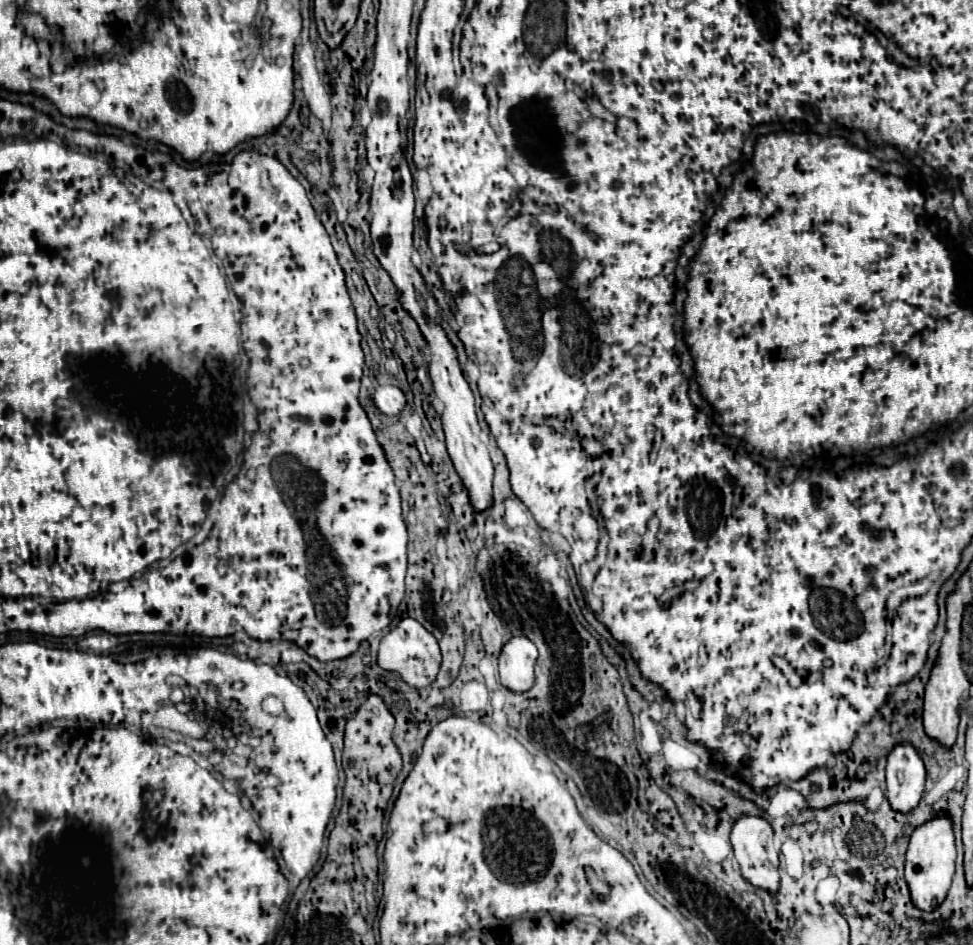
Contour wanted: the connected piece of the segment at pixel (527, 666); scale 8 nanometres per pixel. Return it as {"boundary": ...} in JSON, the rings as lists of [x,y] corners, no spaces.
{"boundary":[[[513,637],[499,655],[499,673],[501,683],[515,691],[523,693],[533,687],[533,667],[537,661],[537,647],[527,637]]]}

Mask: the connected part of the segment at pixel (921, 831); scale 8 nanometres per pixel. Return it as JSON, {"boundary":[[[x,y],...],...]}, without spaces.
{"boundary":[[[937,815],[925,825],[917,827],[911,835],[905,861],[905,881],[911,891],[911,901],[921,911],[935,911],[947,897],[951,887],[951,877],[955,873],[955,837],[951,829],[951,819]]]}

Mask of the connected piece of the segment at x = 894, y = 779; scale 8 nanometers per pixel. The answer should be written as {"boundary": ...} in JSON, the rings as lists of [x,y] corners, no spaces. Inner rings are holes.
{"boundary":[[[897,745],[887,757],[887,801],[893,811],[911,813],[925,789],[925,765],[913,745]]]}

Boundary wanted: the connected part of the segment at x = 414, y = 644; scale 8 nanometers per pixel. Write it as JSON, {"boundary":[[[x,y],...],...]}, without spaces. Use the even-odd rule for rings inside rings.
{"boundary":[[[403,619],[381,639],[377,663],[381,669],[399,673],[407,685],[415,689],[425,689],[437,677],[441,665],[441,653],[435,637],[429,631],[425,631],[421,623],[417,623],[415,619]]]}

